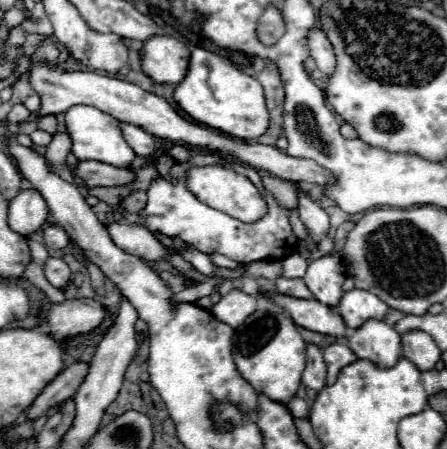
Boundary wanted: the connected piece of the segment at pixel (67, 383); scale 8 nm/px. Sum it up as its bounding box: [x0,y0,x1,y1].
[26,361,90,419]

